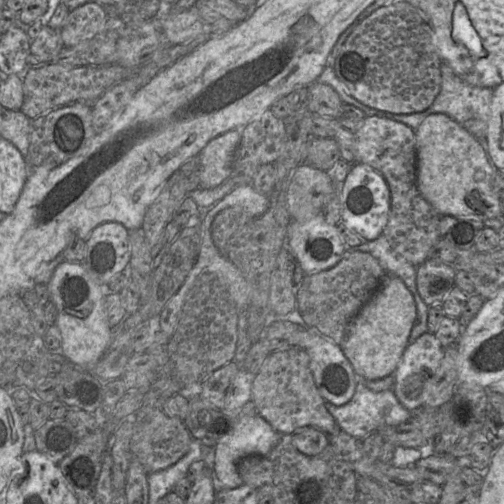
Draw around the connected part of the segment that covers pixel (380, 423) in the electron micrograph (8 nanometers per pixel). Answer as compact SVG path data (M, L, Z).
M358 381L355 393L348 403L336 406L326 402L326 408L340 429L361 440L372 432L379 431L388 426L402 424L410 420L412 416L412 412L399 402L393 389L374 392Z

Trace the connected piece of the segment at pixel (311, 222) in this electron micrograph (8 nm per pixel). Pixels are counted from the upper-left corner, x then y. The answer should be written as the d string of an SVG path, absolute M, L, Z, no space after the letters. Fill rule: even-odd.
M323 215L305 221L292 219L287 228L287 249L306 274L334 267L348 251L336 226L327 223Z

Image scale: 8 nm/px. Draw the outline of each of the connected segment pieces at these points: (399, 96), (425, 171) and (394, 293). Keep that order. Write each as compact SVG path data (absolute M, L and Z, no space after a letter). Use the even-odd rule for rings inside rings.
M404 1L381 6L360 20L334 61L336 76L364 105L394 114L428 109L441 88L441 63L423 13Z
M446 114L426 117L415 130L416 183L421 196L439 216L477 218L481 221L501 218L501 200L493 191L494 171L481 142Z
M386 274L370 300L350 323L340 345L355 373L367 380L394 375L416 319L416 306L410 291L398 277Z

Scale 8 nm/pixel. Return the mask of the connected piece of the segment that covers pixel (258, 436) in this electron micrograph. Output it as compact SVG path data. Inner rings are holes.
M259 413L243 416L239 419L234 429L222 437L215 448L215 458L212 473L217 477L223 489L234 489L243 484L238 471L239 462L251 455L268 454L277 443L278 433Z

